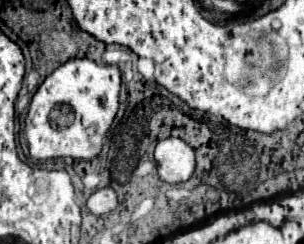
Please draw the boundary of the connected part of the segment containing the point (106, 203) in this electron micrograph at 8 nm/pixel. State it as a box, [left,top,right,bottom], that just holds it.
[88,187,118,215]

